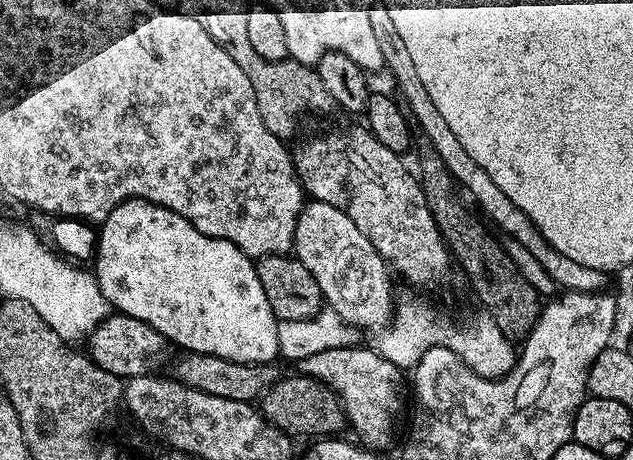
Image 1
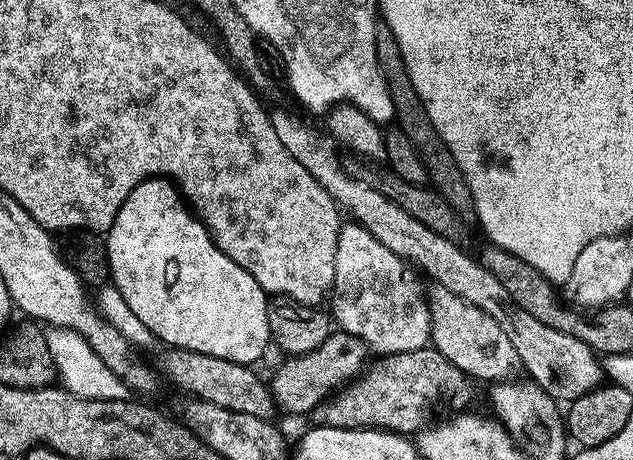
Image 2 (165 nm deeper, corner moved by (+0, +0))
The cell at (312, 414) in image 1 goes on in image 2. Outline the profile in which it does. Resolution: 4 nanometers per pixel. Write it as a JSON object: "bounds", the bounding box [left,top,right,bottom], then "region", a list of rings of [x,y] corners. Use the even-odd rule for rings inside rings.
{"bounds":[314,346,473,434],"region":[[[429,346],[409,352],[393,352],[381,355],[379,359],[376,365],[373,363],[365,367],[351,384],[344,385],[335,396],[318,405],[314,413],[317,425],[325,428],[383,428],[386,432],[416,434],[428,427],[433,419],[432,411],[443,400],[452,410],[464,410],[471,405],[468,403],[472,400],[473,381],[462,370],[458,370],[458,366],[448,361],[438,349]]]}

